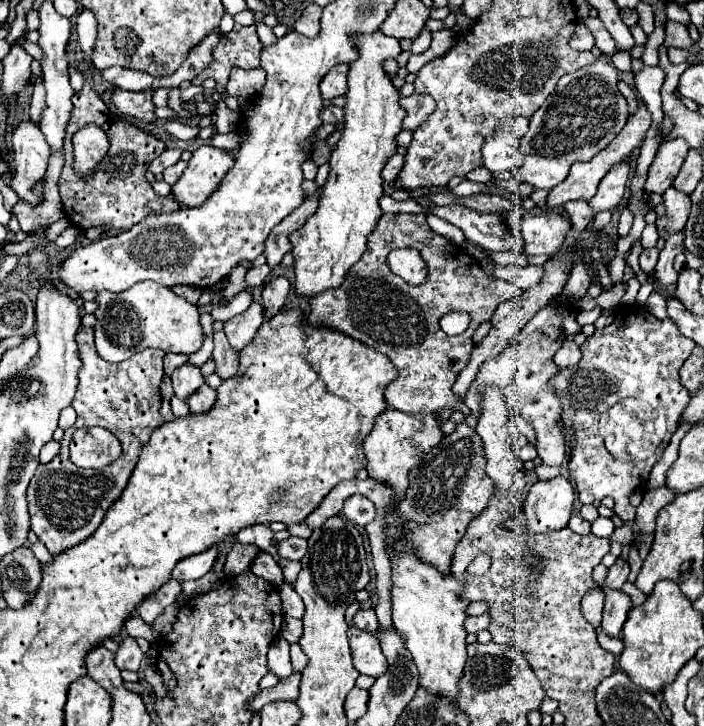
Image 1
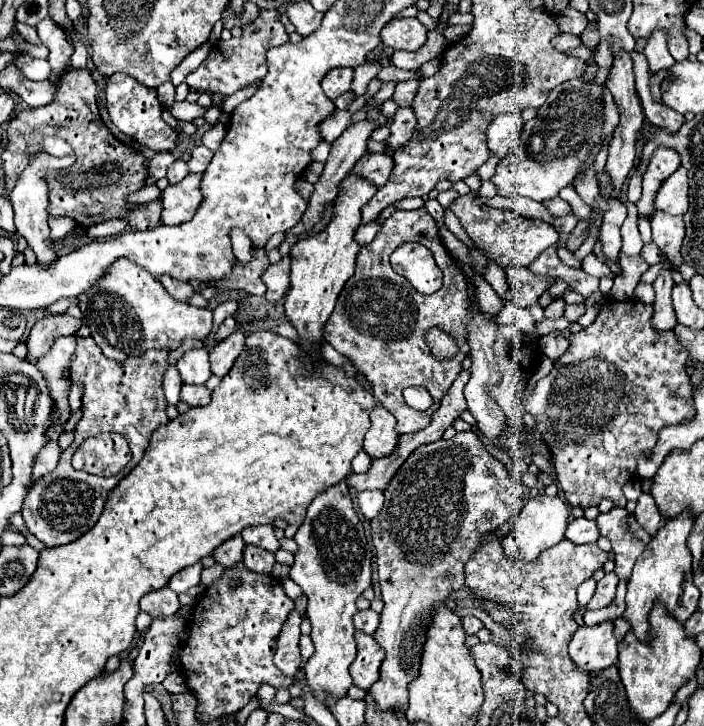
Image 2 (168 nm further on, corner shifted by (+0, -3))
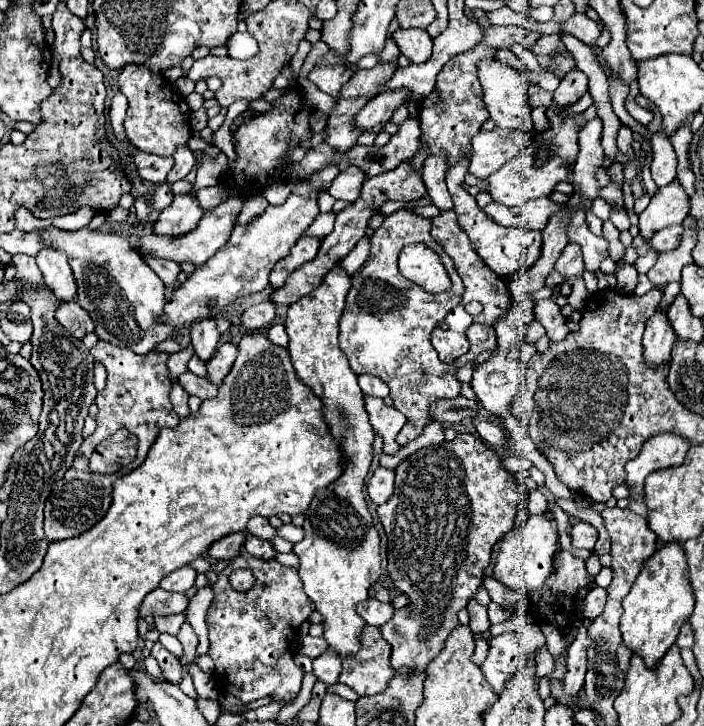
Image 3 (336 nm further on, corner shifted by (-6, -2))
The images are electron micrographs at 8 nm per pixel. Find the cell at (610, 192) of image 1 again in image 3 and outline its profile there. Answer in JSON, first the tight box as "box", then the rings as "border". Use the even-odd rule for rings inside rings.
{"box":[555,243,583,279],"border":[[[569,243],[561,257],[555,263],[555,271],[561,273],[565,279],[569,277],[581,277],[583,275],[583,259],[581,259],[581,247],[577,247],[575,243]]]}

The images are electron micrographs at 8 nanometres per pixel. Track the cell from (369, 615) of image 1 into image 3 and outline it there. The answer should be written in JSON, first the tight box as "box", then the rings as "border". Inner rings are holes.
{"box":[357,597,393,627],"border":[[[369,597],[369,599],[365,599],[363,603],[357,605],[357,613],[365,619],[367,625],[381,627],[383,623],[387,623],[393,617],[393,605]]]}

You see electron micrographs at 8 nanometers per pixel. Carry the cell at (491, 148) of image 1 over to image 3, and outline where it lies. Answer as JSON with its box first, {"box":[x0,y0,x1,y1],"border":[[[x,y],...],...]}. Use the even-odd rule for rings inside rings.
{"box":[477,59,533,131],"border":[[[481,59],[477,63],[477,75],[483,87],[483,99],[487,105],[487,111],[491,119],[495,121],[497,127],[503,129],[523,129],[531,131],[533,121],[531,121],[531,103],[529,103],[529,93],[527,93],[527,81],[515,71],[513,67],[497,61],[497,59]]]}

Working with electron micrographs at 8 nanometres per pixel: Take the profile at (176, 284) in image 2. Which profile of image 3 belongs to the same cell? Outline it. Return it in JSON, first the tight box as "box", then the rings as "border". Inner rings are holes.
{"box":[145,257,181,285],"border":[[[145,257],[145,263],[165,281],[165,285],[173,285],[179,271],[181,271],[181,265],[177,261],[169,261],[169,259],[159,259],[159,257]]]}

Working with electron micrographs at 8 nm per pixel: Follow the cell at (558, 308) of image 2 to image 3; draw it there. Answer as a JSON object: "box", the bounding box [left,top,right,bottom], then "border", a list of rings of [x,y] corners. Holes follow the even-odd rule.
{"box":[535,299,569,341],"border":[[[553,299],[535,301],[535,319],[545,327],[551,341],[561,341],[569,333],[565,327],[565,317],[559,313],[559,307]]]}

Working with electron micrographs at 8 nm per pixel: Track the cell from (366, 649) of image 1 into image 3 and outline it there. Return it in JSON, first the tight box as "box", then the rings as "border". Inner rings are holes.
{"box":[339,625,395,697],"border":[[[365,625],[359,637],[361,649],[343,659],[339,683],[349,685],[359,697],[377,695],[385,691],[395,675],[391,667],[391,645],[381,637],[379,627]]]}

